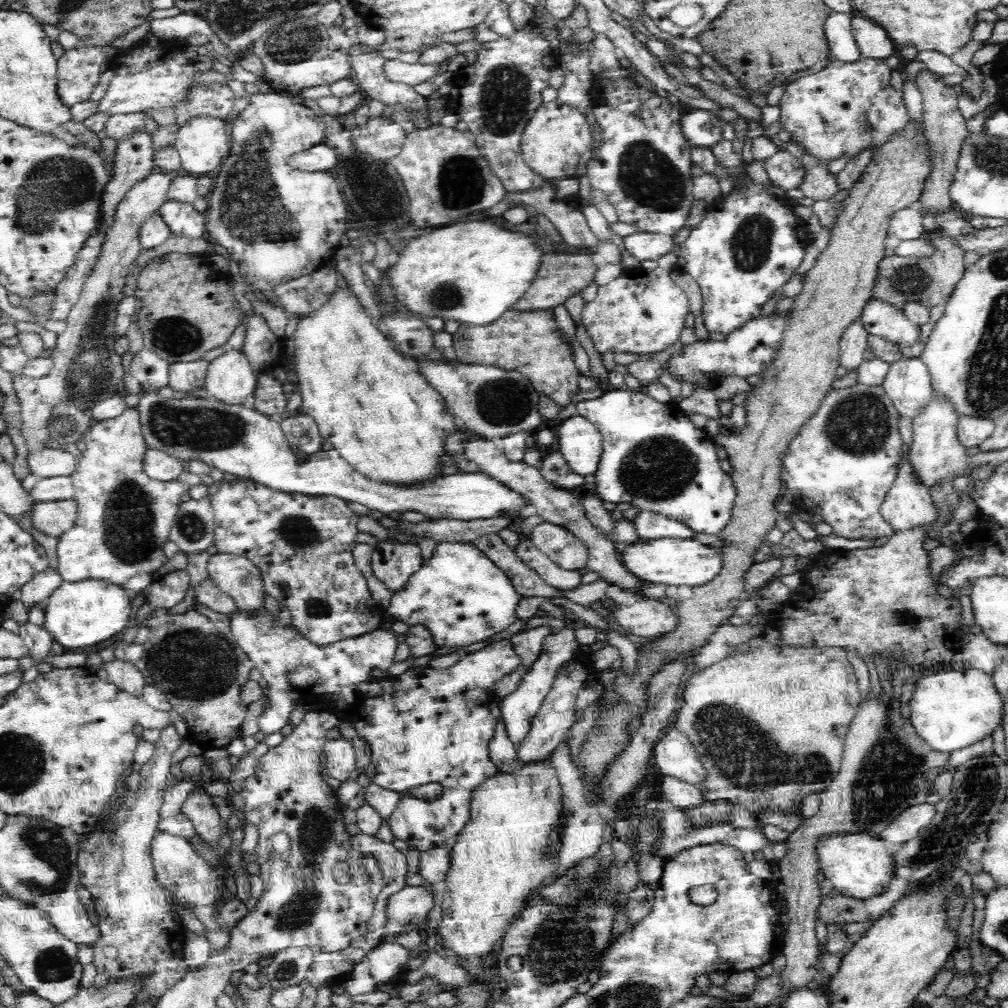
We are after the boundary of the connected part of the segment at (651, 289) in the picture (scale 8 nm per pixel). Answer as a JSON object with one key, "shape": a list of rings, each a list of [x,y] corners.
{"shape":[[[634,267],[623,272],[610,282],[599,286],[596,298],[584,305],[581,322],[588,331],[596,350],[604,352],[630,352],[646,356],[655,352],[667,350],[668,346],[679,340],[684,328],[684,318],[689,313],[688,296],[670,278],[670,272],[656,267],[646,271],[642,267]]]}

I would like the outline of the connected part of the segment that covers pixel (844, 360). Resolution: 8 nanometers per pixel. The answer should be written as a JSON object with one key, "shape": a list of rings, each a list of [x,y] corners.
{"shape":[[[857,318],[854,324],[850,325],[841,338],[840,361],[841,366],[846,367],[848,372],[860,367],[864,361],[864,354],[868,346],[868,331],[862,325],[862,319]]]}

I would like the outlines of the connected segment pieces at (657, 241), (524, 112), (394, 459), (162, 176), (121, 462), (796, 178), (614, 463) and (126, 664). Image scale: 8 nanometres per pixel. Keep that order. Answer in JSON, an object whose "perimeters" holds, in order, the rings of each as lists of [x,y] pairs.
{"perimeters":[[[[641,231],[625,236],[623,244],[638,261],[658,260],[674,248],[672,236]]],[[[500,1],[496,4],[483,24],[503,37],[484,42],[477,50],[477,60],[455,73],[450,80],[452,90],[447,97],[448,103],[451,111],[460,115],[460,119],[468,125],[468,131],[476,138],[481,156],[489,163],[493,174],[501,180],[507,192],[534,190],[545,180],[524,163],[521,156],[521,137],[530,118],[543,102],[541,95],[549,87],[552,70],[559,68],[559,54],[550,50],[550,43],[540,33],[530,33],[529,30],[536,25],[534,21],[522,30],[516,30],[509,17],[509,4],[506,2]]],[[[342,284],[338,292],[330,294],[330,300],[324,302],[318,310],[314,310],[312,314],[308,314],[304,320],[298,322],[298,330],[294,333],[295,342],[295,357],[293,360],[294,368],[293,375],[297,377],[297,382],[301,388],[302,403],[301,410],[306,415],[311,416],[317,424],[321,437],[324,441],[330,442],[334,449],[338,450],[341,457],[355,467],[360,474],[367,475],[368,478],[378,479],[378,481],[387,481],[388,483],[412,483],[420,479],[440,478],[442,477],[442,467],[444,464],[440,462],[440,456],[446,452],[446,438],[460,427],[455,416],[448,409],[444,397],[424,380],[420,372],[417,372],[418,367],[412,360],[408,360],[405,355],[402,355],[394,348],[390,339],[386,337],[369,317],[364,310],[364,307],[359,303],[354,291],[351,290],[351,285]]],[[[154,170],[140,182],[136,182],[128,192],[124,200],[117,206],[114,223],[110,224],[111,228],[106,233],[104,244],[101,248],[101,255],[92,271],[92,274],[85,280],[80,293],[80,298],[72,307],[66,318],[67,327],[58,333],[55,343],[55,351],[52,358],[54,367],[46,376],[33,380],[30,376],[12,375],[13,386],[17,392],[18,401],[21,406],[21,433],[26,440],[27,451],[39,451],[46,448],[44,442],[50,438],[47,429],[52,407],[55,404],[68,403],[83,411],[89,411],[91,406],[99,400],[106,400],[118,392],[118,384],[122,382],[124,370],[121,366],[122,357],[114,352],[116,334],[114,322],[116,320],[117,306],[120,300],[125,297],[124,286],[126,286],[126,276],[132,267],[132,262],[140,254],[140,241],[138,232],[142,227],[143,221],[154,215],[161,208],[161,204],[167,200],[167,190],[171,185],[172,179],[178,175],[178,172],[162,172]]],[[[126,407],[126,410],[120,416],[111,418],[110,420],[103,420],[100,422],[94,422],[88,429],[88,432],[82,438],[86,448],[81,452],[80,457],[77,459],[77,467],[74,474],[71,474],[74,495],[72,500],[77,504],[76,522],[72,527],[69,527],[64,534],[59,536],[56,548],[58,552],[59,566],[56,568],[56,572],[62,577],[62,581],[66,582],[82,582],[92,579],[93,581],[104,581],[110,585],[122,586],[131,595],[140,594],[145,588],[149,588],[152,584],[152,576],[164,566],[169,560],[162,549],[164,542],[168,542],[170,536],[171,526],[178,512],[181,500],[181,494],[189,490],[189,485],[186,483],[183,477],[176,479],[175,481],[160,482],[152,480],[145,473],[143,460],[144,454],[147,450],[147,442],[144,440],[142,426],[140,424],[139,412],[137,407]]],[[[779,151],[764,161],[769,179],[777,186],[788,191],[798,188],[804,182],[806,167],[790,152]]],[[[608,387],[602,396],[582,400],[575,405],[578,414],[596,425],[601,434],[603,450],[593,477],[596,496],[616,504],[630,502],[642,511],[676,519],[696,533],[720,534],[721,528],[729,520],[735,490],[729,482],[728,473],[720,467],[714,437],[708,435],[704,429],[696,428],[675,401],[661,403],[648,393]]],[[[115,659],[110,662],[103,662],[101,668],[107,671],[107,680],[115,683],[120,690],[137,697],[143,696],[143,688],[147,682],[134,662],[127,659],[125,661]]]]}

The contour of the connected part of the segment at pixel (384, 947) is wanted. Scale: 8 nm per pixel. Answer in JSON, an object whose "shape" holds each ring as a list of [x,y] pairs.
{"shape":[[[385,939],[372,948],[367,957],[369,959],[369,971],[376,985],[389,982],[393,977],[403,973],[403,967],[413,955],[400,943],[393,943]]]}

